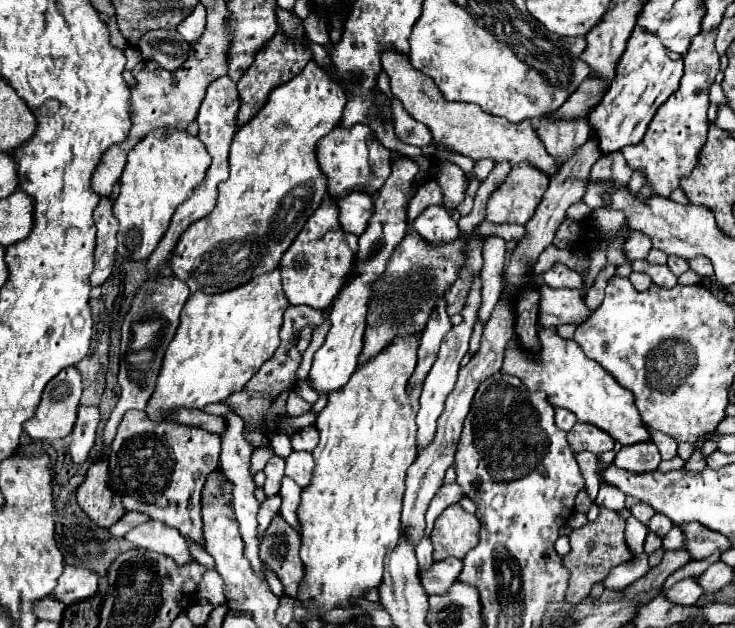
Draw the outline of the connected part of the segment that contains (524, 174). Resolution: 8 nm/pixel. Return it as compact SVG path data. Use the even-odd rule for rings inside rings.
M518 165L510 171L510 175L506 177L506 183L502 183L488 199L486 203L486 221L490 223L518 223L524 225L536 211L544 191L548 189L548 177L534 169L532 165Z

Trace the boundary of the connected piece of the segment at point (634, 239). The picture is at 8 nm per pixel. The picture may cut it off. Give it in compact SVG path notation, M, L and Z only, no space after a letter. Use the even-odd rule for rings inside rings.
M632 231L626 239L626 245L624 245L624 251L628 255L628 259L646 259L648 251L652 249L652 243L650 243L650 237L644 235L644 233L638 233L638 231Z

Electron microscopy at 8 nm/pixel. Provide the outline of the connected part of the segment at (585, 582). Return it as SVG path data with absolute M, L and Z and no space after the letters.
M600 509L600 517L594 523L588 523L580 529L572 529L570 533L570 545L572 551L564 557L564 565L570 571L570 587L566 591L566 601L570 603L578 603L578 599L582 601L594 583L604 581L606 575L610 573L610 569L614 569L620 563L626 563L632 553L624 543L624 521L618 517L616 511L610 509Z

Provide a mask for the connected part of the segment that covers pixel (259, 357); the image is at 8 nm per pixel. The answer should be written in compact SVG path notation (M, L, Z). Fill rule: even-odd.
M280 271L254 277L250 283L218 293L218 295L204 295L204 293L192 293L182 309L180 325L176 331L176 337L166 349L162 371L158 373L158 383L154 387L154 395L150 397L150 403L146 405L146 413L154 421L172 421L174 411L178 407L194 407L204 409L210 403L220 403L228 395L240 391L246 381L260 369L260 365L272 357L272 353L280 345L278 331L282 327L282 315L290 303L286 303L286 295L280 285Z

